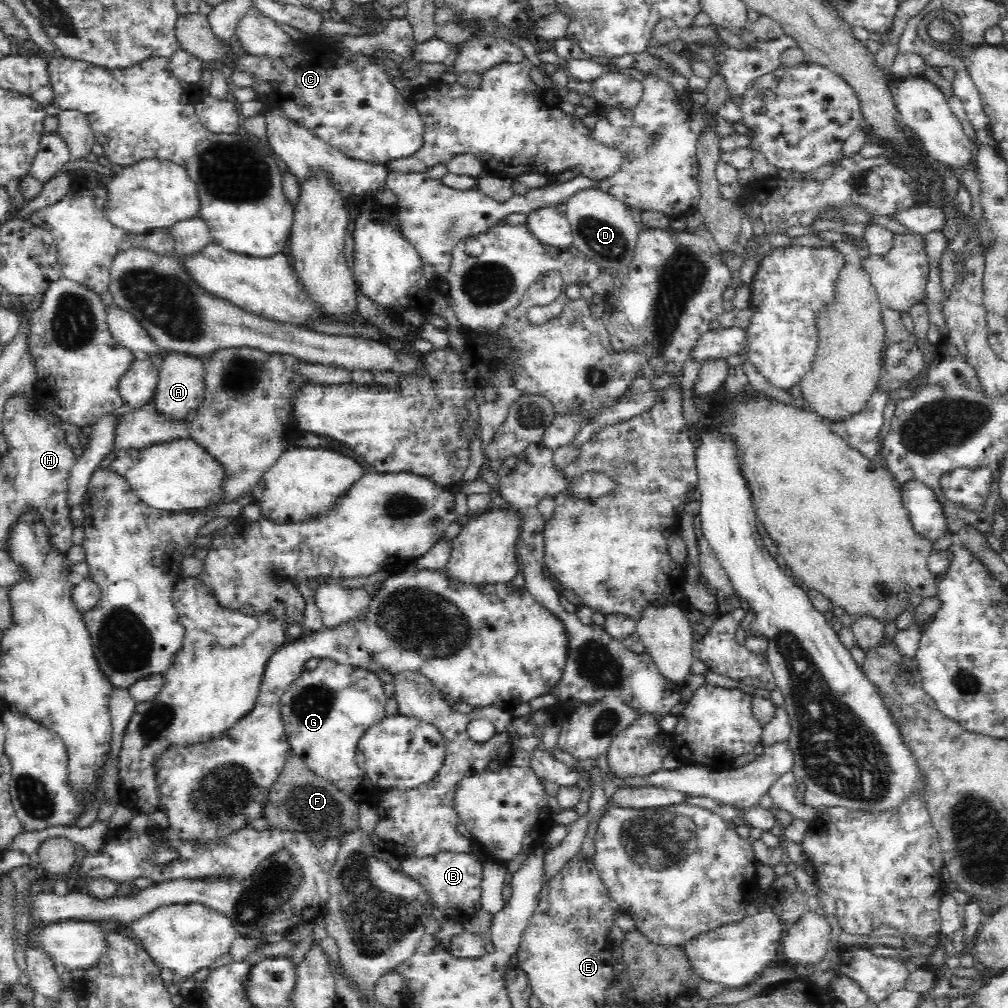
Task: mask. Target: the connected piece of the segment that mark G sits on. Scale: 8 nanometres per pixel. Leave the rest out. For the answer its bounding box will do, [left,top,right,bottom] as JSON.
[279,658,386,801]

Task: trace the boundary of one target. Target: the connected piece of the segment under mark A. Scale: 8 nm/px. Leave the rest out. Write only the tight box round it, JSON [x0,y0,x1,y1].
[153,351,205,419]

